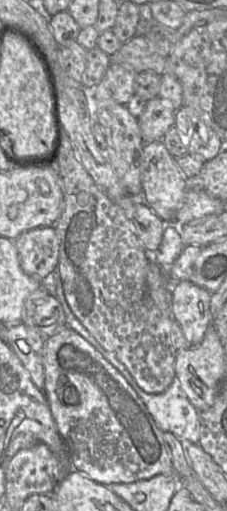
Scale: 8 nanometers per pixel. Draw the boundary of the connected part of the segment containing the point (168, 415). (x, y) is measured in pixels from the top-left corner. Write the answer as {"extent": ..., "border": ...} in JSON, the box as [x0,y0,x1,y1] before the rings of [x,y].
{"extent":[51,266,200,443],"border":[[[57,266],[54,271],[51,273],[54,279],[55,286],[55,298],[59,301],[62,306],[66,325],[68,328],[75,331],[79,334],[84,340],[86,340],[96,351],[98,351],[126,380],[126,382],[131,386],[131,388],[136,392],[139,398],[147,407],[149,413],[153,417],[157,427],[164,432],[171,432],[180,440],[187,440],[190,443],[198,443],[199,441],[199,430],[200,430],[200,422],[199,422],[199,411],[190,403],[186,395],[181,389],[180,382],[178,379],[173,380],[170,386],[160,394],[150,394],[143,391],[131,374],[128,372],[126,367],[121,363],[116,355],[112,352],[109,352],[102,348],[101,345],[89,334],[89,332],[81,325],[81,323],[75,318],[73,313],[71,312],[69,306],[66,303],[62,282],[60,279],[59,271],[57,270]]]}

